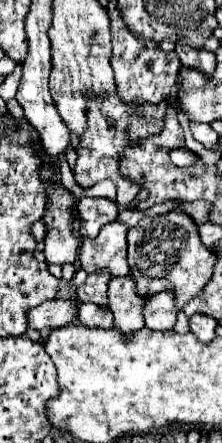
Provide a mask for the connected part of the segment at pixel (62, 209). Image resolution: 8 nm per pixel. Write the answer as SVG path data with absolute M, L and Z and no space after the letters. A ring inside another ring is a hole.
M60 184L48 186L48 204L44 222L48 224L48 234L44 238L44 254L48 264L74 264L80 240L70 234L72 224L72 202L74 196L68 188Z

